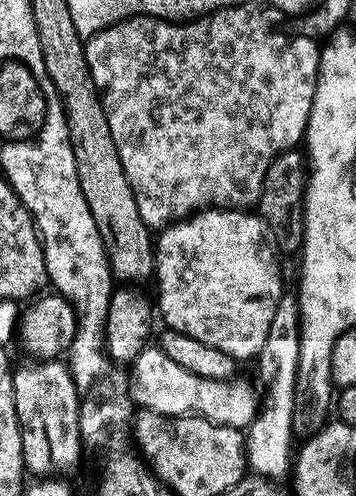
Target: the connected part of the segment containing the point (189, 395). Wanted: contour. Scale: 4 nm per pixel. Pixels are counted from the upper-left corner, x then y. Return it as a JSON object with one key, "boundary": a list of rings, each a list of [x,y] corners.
{"boundary":[[[148,345],[132,363],[129,364],[131,376],[127,379],[125,390],[132,404],[145,411],[155,411],[158,415],[185,415],[191,413],[191,399],[199,403],[199,387],[203,387],[203,418],[217,423],[225,423],[229,427],[246,428],[251,422],[247,411],[254,414],[257,411],[257,397],[255,391],[247,383],[239,384],[232,392],[224,382],[208,379],[206,383],[195,383],[191,379],[193,373],[189,369],[181,369],[174,361],[169,361],[165,353],[158,346]]]}

